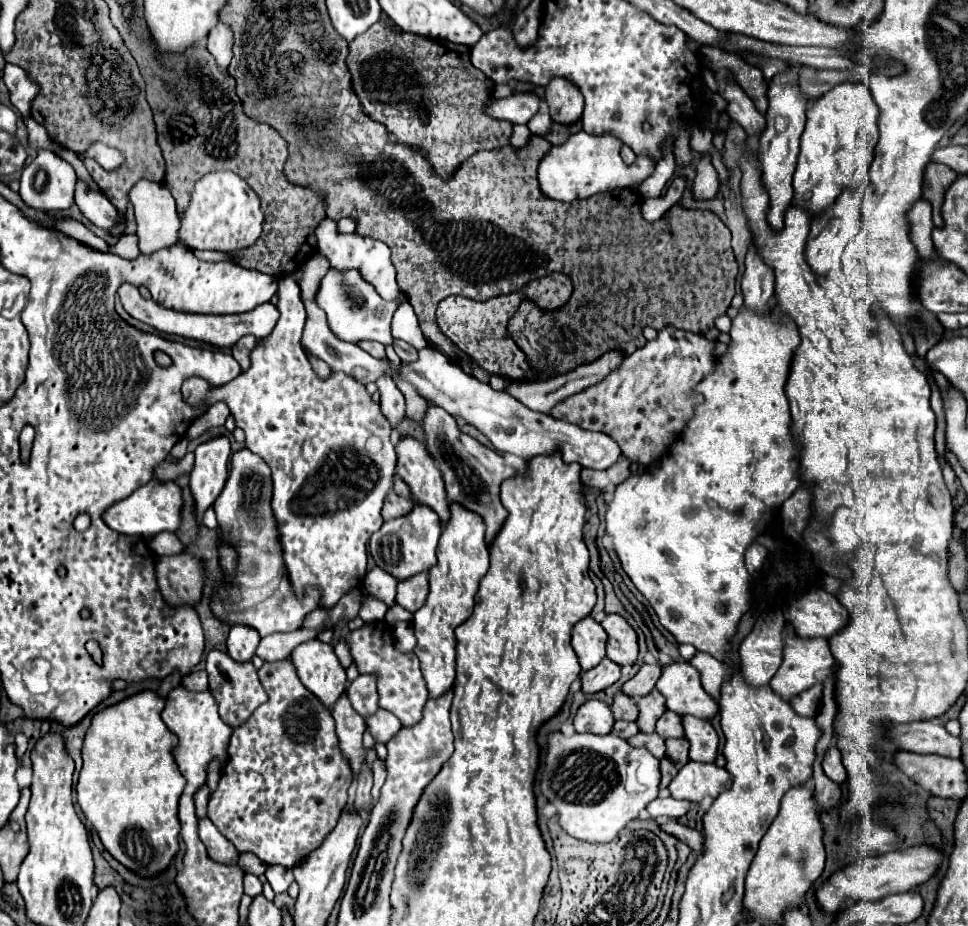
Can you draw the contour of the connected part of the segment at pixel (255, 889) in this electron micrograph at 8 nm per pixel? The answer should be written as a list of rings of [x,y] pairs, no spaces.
[[[246,875],[246,877],[244,877],[244,893],[246,893],[248,897],[252,897],[252,899],[258,897],[258,895],[262,893],[262,881],[260,881],[256,875],[254,875],[254,877],[252,877],[252,875]]]

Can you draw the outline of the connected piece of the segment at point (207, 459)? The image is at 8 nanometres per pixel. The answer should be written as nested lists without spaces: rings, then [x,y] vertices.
[[[216,437],[208,443],[198,445],[196,463],[190,471],[190,491],[194,497],[194,513],[198,525],[202,525],[204,511],[216,501],[224,489],[228,475],[228,455],[230,441],[228,437]]]

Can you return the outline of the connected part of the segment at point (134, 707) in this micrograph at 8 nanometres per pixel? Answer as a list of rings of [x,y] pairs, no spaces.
[[[144,691],[96,713],[84,739],[84,767],[76,787],[80,809],[98,831],[102,845],[140,877],[166,871],[180,849],[178,799],[186,779],[172,755],[178,739],[160,717],[164,703],[154,691]]]

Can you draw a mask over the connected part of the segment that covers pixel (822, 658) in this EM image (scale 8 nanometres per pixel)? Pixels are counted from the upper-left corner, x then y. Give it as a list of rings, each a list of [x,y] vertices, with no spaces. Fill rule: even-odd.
[[[790,625],[784,629],[784,659],[770,681],[780,697],[794,697],[816,683],[816,671],[834,665],[826,639],[800,639]]]

